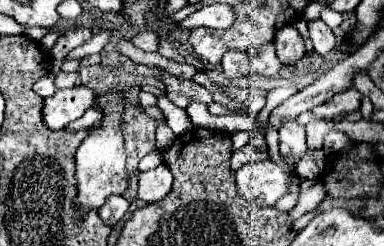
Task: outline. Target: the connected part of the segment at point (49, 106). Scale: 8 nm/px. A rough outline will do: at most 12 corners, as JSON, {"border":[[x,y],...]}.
{"border":[[82,85],[44,99],[44,125],[60,131],[92,107],[94,93]]}

